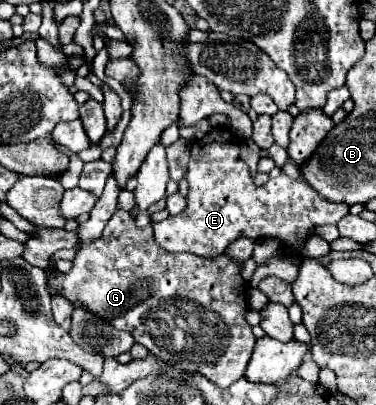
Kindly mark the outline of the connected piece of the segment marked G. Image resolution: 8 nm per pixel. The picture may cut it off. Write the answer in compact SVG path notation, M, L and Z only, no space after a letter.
M118 209L104 227L102 237L82 247L72 263L74 267L62 275L46 271L50 295L62 295L70 299L72 305L96 313L112 327L132 333L136 343L144 345L152 355L164 357L164 361L172 361L172 365L180 365L180 369L204 373L204 377L220 387L228 387L244 375L256 337L246 321L248 303L244 297L248 295L248 283L240 277L242 265L238 261L226 255L206 259L192 253L170 253L154 241L152 225L138 227L128 211Z

